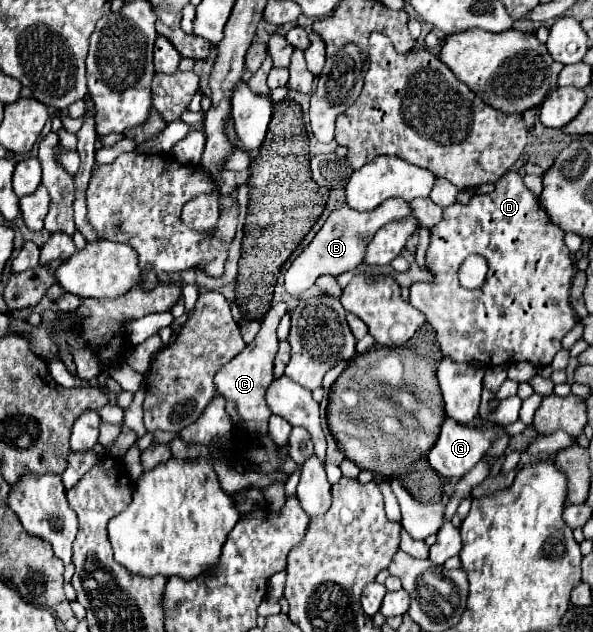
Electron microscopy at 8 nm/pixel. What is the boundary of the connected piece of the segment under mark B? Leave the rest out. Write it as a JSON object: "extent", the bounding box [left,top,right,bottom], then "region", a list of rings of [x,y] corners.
{"extent":[286,199,414,295],"region":[[[388,199],[372,211],[354,211],[348,205],[336,207],[330,213],[330,217],[326,219],[324,227],[314,237],[314,241],[300,253],[300,257],[286,271],[286,291],[290,295],[300,295],[310,285],[314,285],[314,281],[324,273],[330,273],[330,275],[338,277],[344,271],[354,269],[356,265],[362,263],[366,245],[376,235],[376,231],[380,227],[384,227],[386,223],[392,223],[392,221],[408,219],[408,217],[414,217],[414,213],[412,213],[410,203],[406,203],[404,199]]]}

